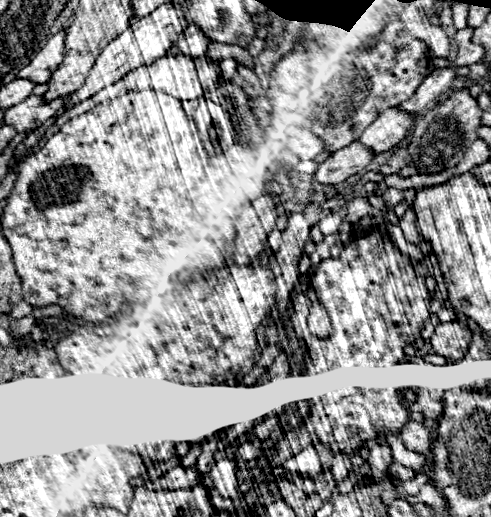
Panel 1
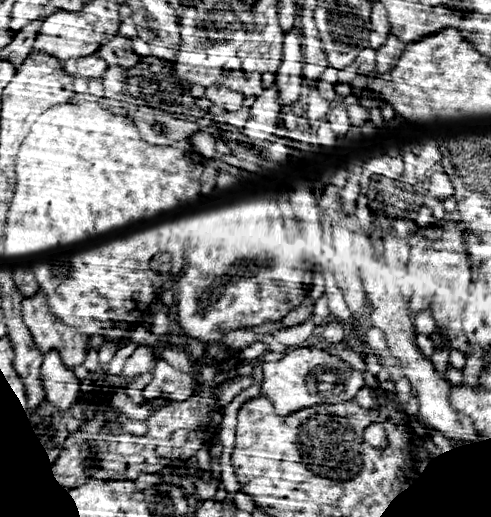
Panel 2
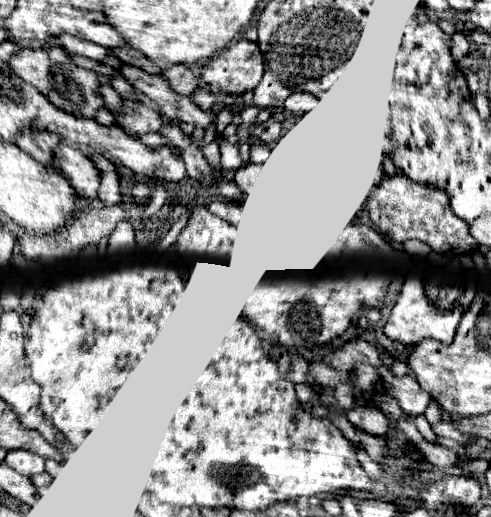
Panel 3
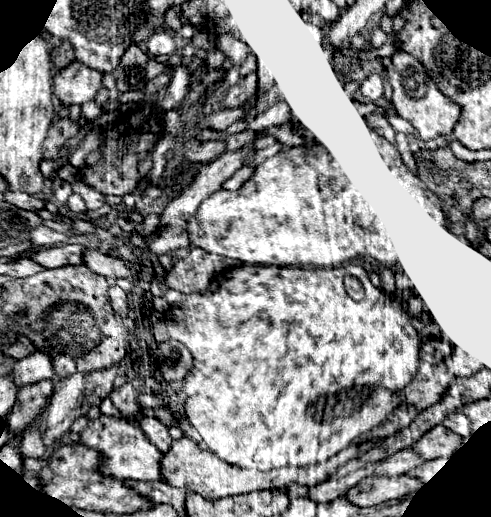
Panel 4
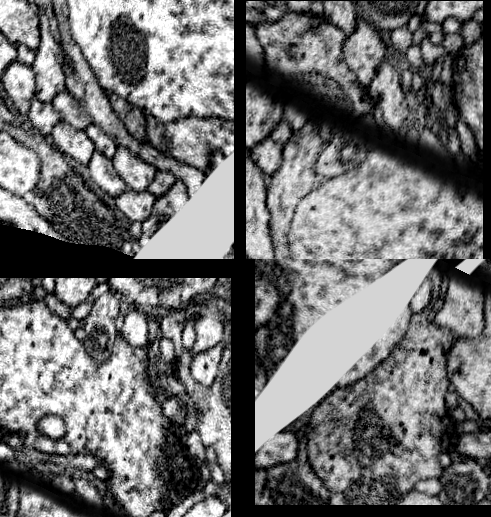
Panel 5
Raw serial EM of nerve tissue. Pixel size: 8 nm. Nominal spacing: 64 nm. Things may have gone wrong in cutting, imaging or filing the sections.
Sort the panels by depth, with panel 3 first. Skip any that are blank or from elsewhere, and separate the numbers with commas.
3, 2, 4, 1, 5

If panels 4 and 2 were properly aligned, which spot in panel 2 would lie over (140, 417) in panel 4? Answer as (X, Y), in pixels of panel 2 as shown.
(107, 53)

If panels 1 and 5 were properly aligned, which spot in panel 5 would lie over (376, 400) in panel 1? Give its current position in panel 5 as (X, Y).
(103, 376)

